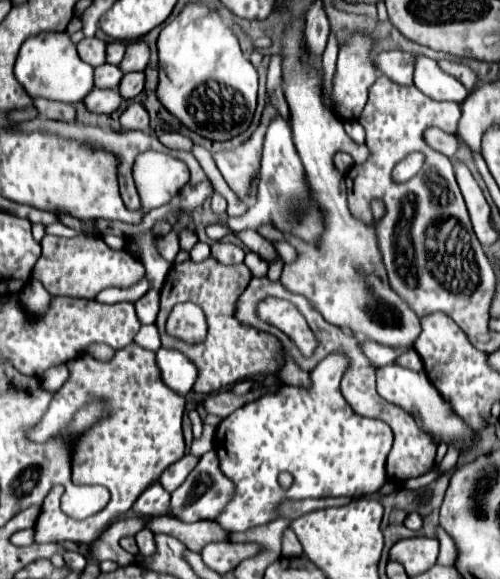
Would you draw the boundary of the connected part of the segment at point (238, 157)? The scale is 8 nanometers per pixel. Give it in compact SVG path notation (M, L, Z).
M267 95L265 111L261 115L263 123L259 123L259 127L255 129L255 133L251 135L251 139L247 139L245 143L241 143L233 151L221 151L221 153L213 155L213 159L215 159L215 163L217 163L219 171L221 171L221 175L225 177L227 185L231 187L231 191L237 195L239 201L245 201L249 197L253 181L259 175L263 135L267 131L267 119L275 119L277 113L279 111L273 107L271 97Z

